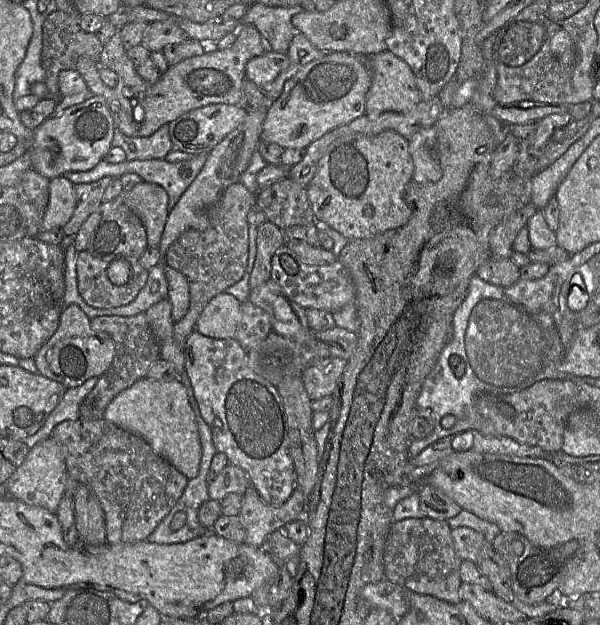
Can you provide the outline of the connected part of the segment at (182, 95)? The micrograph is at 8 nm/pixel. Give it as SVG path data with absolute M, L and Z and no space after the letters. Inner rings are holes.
M239 24L236 30L236 40L230 47L218 50L206 46L204 54L185 59L178 64L169 67L156 83L150 84L137 73L137 66L128 58L122 45L120 31L121 30L117 30L108 43L104 45L99 58L99 63L94 62L87 57L81 57L78 60L76 71L82 76L92 94L104 97L112 115L115 128L118 128L126 136L133 138L148 137L154 134L161 126L168 124L182 114L199 107L209 104L238 105L242 96L243 84L246 79L246 64L252 58L260 56L268 51L265 40L253 25ZM100 66L111 69L118 74L119 83L115 88L108 87L101 80L99 74ZM137 105L140 105L144 110L144 119L142 122L136 121L133 116L134 108Z

